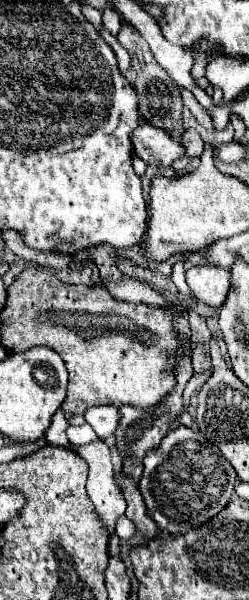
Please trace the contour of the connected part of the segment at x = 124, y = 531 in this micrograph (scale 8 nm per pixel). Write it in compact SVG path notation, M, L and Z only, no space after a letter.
M119 517L115 533L117 533L123 541L129 541L129 539L135 535L135 525L131 525L131 521L127 521L127 517Z

